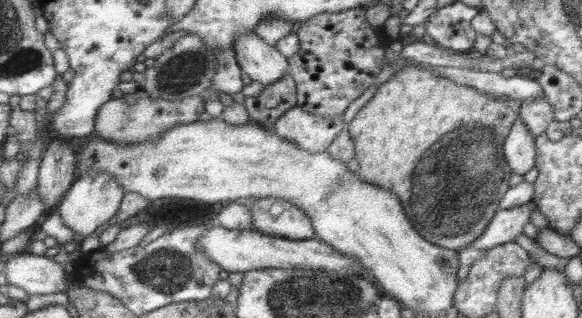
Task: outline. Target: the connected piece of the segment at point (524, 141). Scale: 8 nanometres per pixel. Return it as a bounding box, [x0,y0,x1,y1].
[503,118,536,175]

